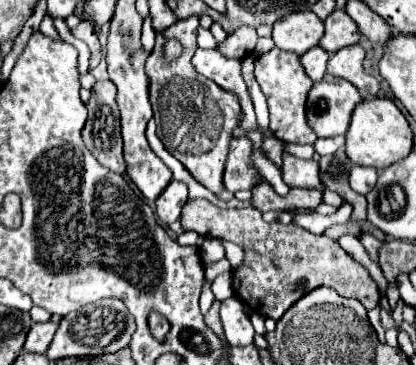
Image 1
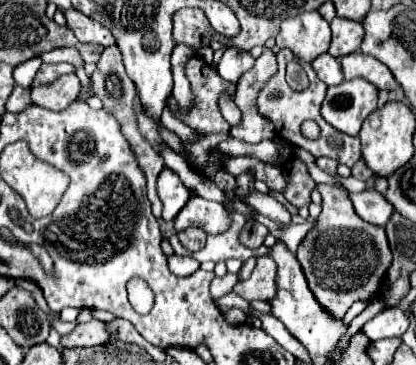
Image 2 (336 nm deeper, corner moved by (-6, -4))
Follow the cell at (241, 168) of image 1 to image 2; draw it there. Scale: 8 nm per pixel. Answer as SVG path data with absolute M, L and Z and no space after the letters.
M269 166L255 168L255 178L263 180L275 192L281 192L285 188L285 180L283 180L283 174L281 174L281 168L269 168Z

